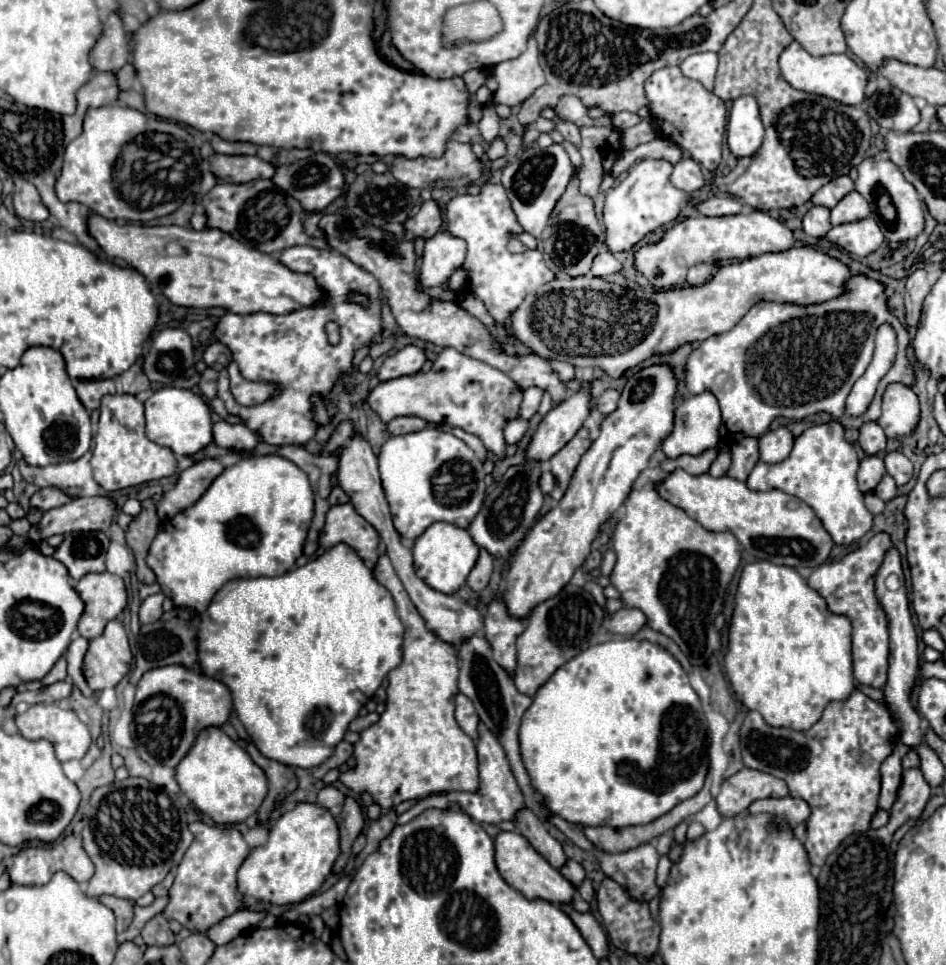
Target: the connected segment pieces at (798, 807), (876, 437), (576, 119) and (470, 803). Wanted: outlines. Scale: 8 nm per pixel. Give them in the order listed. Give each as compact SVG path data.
M784 796L784 798L766 798L766 800L756 800L752 802L752 806L748 808L748 812L772 812L776 814L780 820L784 820L788 826L796 826L800 822L804 822L810 816L810 806L806 800L802 798L792 798L792 796Z
M866 422L860 428L858 444L864 450L864 454L868 454L868 456L870 454L880 454L882 450L886 450L886 436L876 422Z
M564 96L564 98L560 98L554 110L558 112L558 116L562 116L564 120L574 122L576 126L604 124L604 118L600 118L600 120L592 120L592 118L588 118L588 114L586 114L586 106L584 106L584 104L580 102L580 98L576 98L576 96Z
M480 724L480 740L476 742L476 748L478 748L478 770L480 770L480 784L478 784L478 790L476 790L476 792L458 792L456 796L434 796L434 798L422 800L422 802L418 802L414 808L410 808L408 812L400 814L400 816L397 817L396 823L406 824L406 822L410 822L416 814L424 812L426 808L444 808L444 806L448 806L450 802L458 802L476 822L498 824L498 822L502 822L502 820L516 820L516 814L526 808L526 802L524 802L524 796L522 796L520 786L516 784L516 780L514 780L514 776L512 776L512 772L510 772L510 766L508 766L504 748L502 748L500 742L496 740L496 736L486 730L484 724Z

